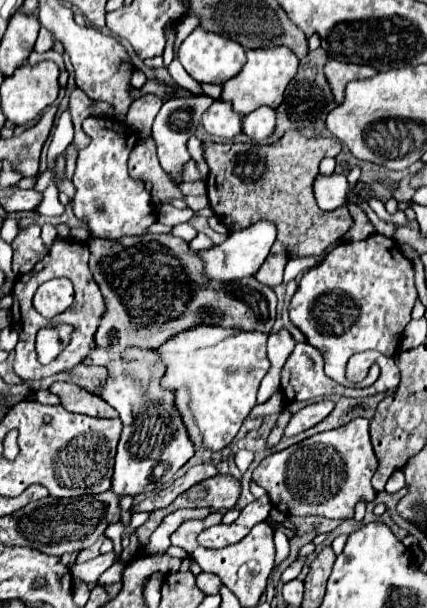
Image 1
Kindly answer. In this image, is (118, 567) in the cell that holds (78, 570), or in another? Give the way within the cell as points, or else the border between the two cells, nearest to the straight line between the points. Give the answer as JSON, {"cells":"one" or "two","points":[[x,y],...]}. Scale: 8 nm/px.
{"cells":"two","points":[[97,583],[101,575],[104,574],[105,571],[108,568],[110,568],[113,564],[115,564],[117,561]]}

